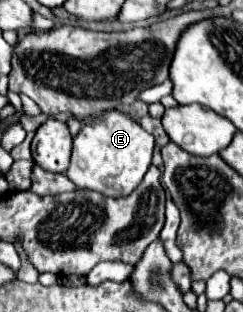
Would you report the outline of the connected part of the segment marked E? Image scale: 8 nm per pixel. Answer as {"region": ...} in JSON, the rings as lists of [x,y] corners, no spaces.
{"region":[[[110,110],[98,116],[94,122],[82,126],[74,138],[72,162],[66,176],[76,184],[76,188],[90,188],[112,198],[128,196],[142,182],[152,162],[152,152],[154,136],[130,116],[118,110]]]}

